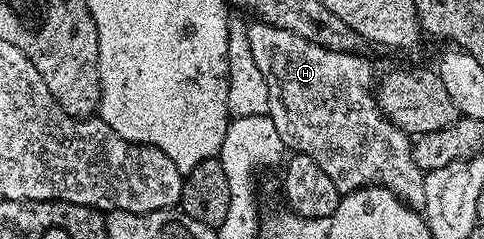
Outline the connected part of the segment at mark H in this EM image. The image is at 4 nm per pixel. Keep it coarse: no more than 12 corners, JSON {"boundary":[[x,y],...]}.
{"boundary":[[255,19],[284,150],[340,194],[425,207],[412,138],[359,53]]}

